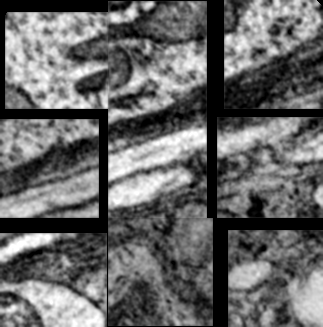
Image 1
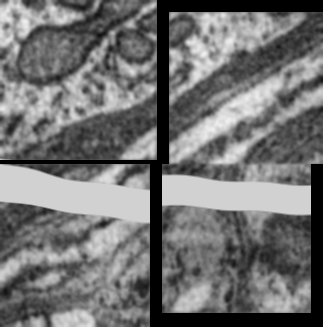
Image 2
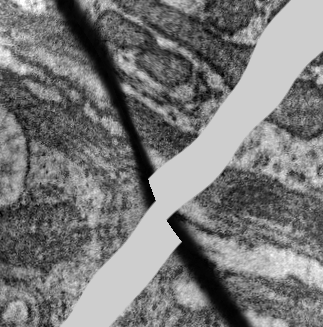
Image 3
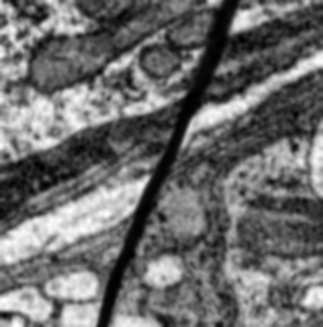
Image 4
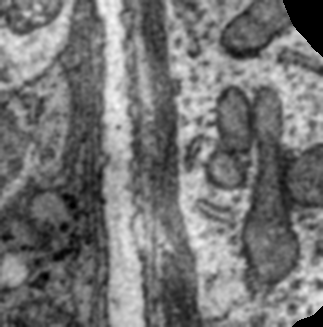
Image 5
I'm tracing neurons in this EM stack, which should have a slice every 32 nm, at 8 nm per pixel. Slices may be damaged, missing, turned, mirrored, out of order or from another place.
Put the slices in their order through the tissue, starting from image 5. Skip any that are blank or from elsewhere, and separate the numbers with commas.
5, 4, 3, 2, 1

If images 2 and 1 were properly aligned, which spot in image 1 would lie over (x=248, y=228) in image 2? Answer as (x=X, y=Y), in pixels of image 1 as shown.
(x=162, y=264)

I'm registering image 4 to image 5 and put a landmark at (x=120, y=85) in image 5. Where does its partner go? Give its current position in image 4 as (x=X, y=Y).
(x=253, y=88)

